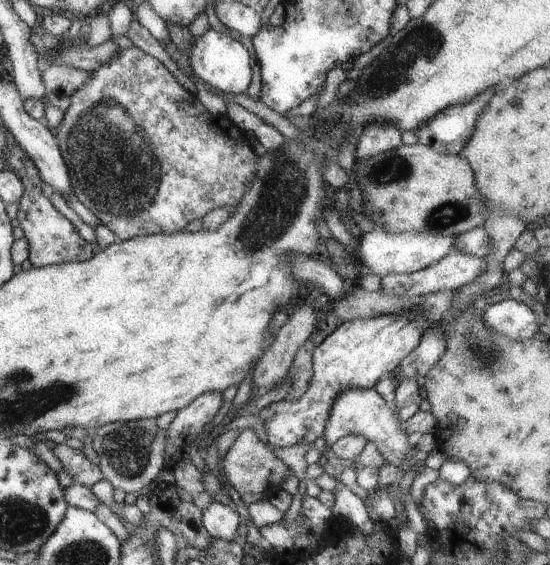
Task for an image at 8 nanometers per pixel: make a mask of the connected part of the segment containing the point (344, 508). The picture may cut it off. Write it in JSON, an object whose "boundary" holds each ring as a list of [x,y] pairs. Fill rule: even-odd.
{"boundary":[[[339,477],[337,480],[335,494],[335,505],[331,509],[334,517],[343,521],[352,523],[354,527],[360,528],[365,535],[368,535],[373,530],[374,518],[365,507],[366,502],[363,496],[359,496],[350,490]]]}

